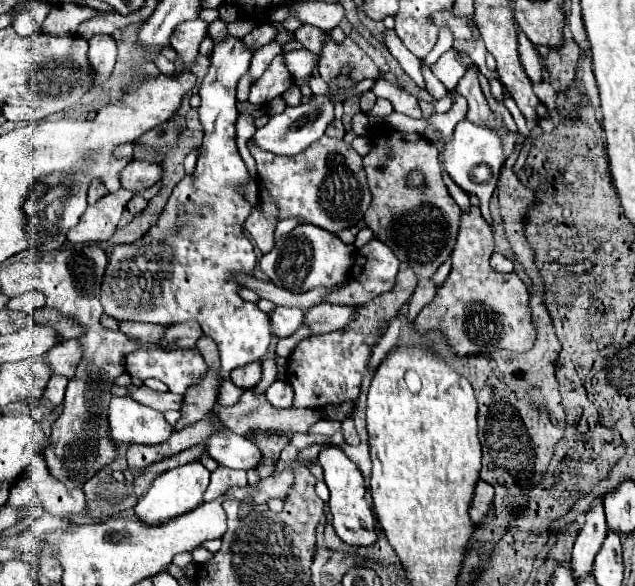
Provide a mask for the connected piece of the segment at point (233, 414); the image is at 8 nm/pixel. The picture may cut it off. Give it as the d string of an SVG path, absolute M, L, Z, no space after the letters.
M246 390L242 394L240 402L234 406L226 408L220 404L214 404L214 412L220 414L220 420L222 420L222 424L226 424L226 428L230 428L232 432L238 432L242 436L250 436L256 432L282 432L282 434L308 432L310 426L322 418L322 414L312 408L292 408L292 410L270 408L270 404L266 404L266 398L252 394L252 390Z

